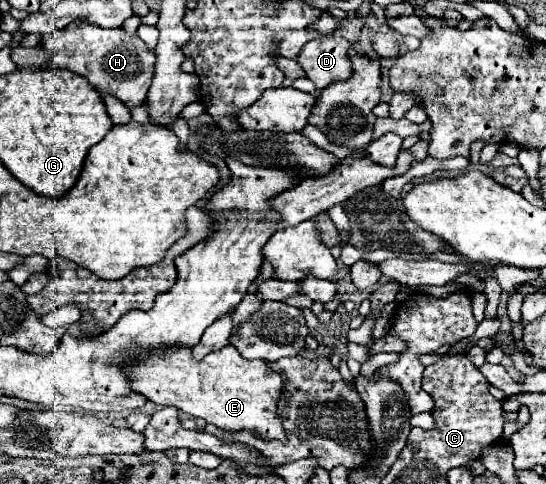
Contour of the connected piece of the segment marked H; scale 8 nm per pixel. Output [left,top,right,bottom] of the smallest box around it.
[43,24,155,110]

